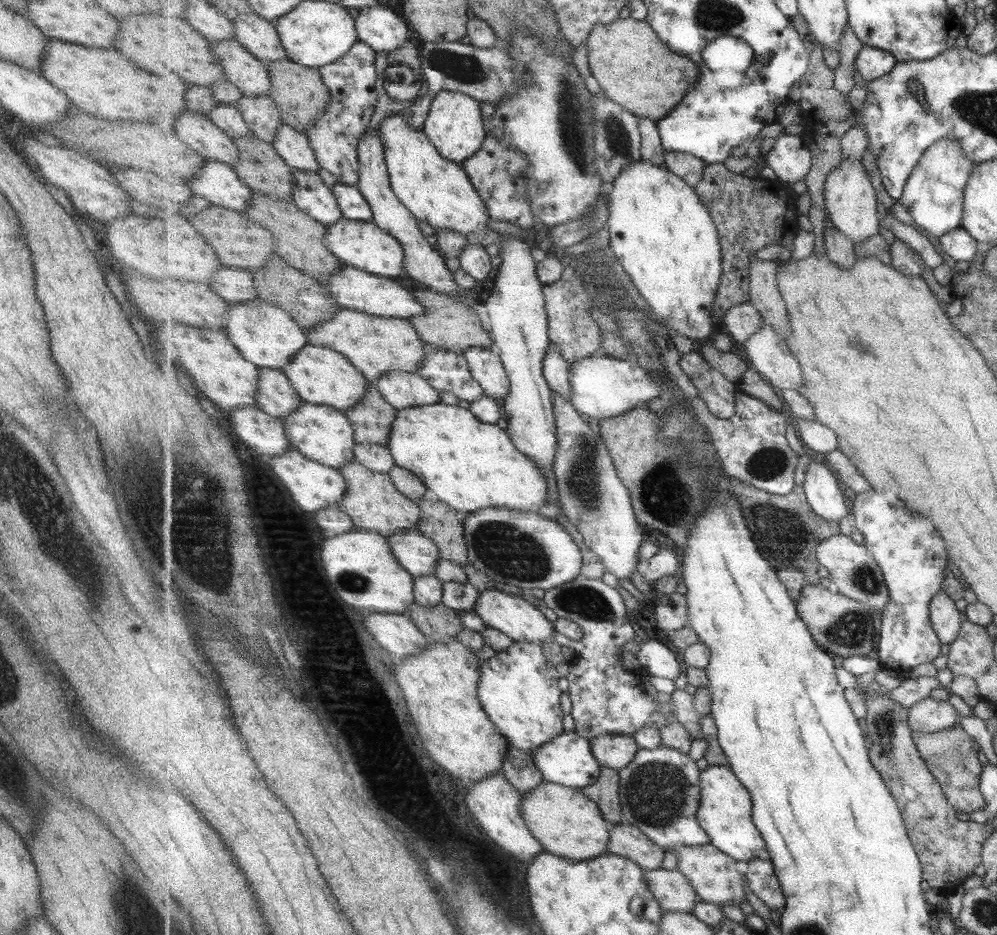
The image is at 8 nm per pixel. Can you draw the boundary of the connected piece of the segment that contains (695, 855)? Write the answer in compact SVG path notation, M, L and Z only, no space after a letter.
M702 844L697 846L675 847L666 849L676 855L677 868L690 880L693 888L697 891L698 898L702 901L718 905L736 905L745 899L743 882L748 884L745 874L739 873L735 868L735 859L727 853L721 852L714 844Z

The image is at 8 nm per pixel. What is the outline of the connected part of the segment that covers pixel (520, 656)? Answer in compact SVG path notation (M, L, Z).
M515 641L507 650L498 651L482 662L478 684L485 712L507 737L510 746L531 754L564 731L563 692L559 688L561 674L547 657L542 644Z

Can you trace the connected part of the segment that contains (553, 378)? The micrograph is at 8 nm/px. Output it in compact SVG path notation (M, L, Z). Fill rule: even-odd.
M551 343L543 359L544 375L553 392L562 394L568 401L572 400L572 386L569 380L570 362L560 352L555 343Z

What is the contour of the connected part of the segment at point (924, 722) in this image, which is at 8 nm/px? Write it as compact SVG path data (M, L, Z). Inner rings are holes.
M930 697L917 702L909 710L910 727L921 734L947 730L958 723L960 718L949 702Z

